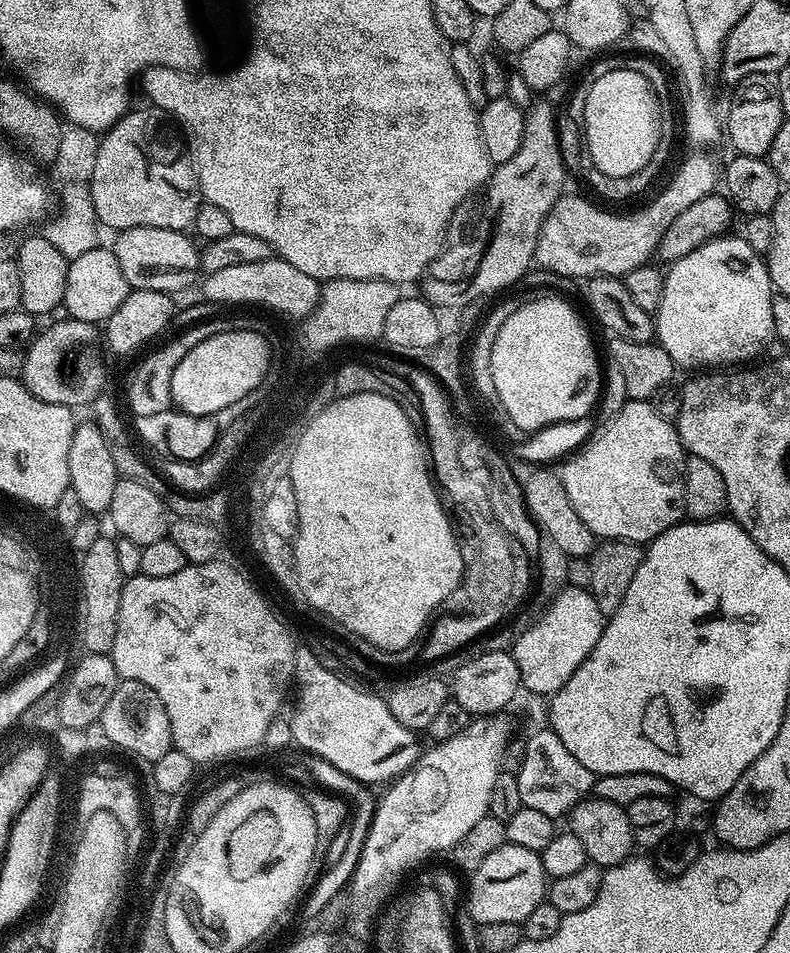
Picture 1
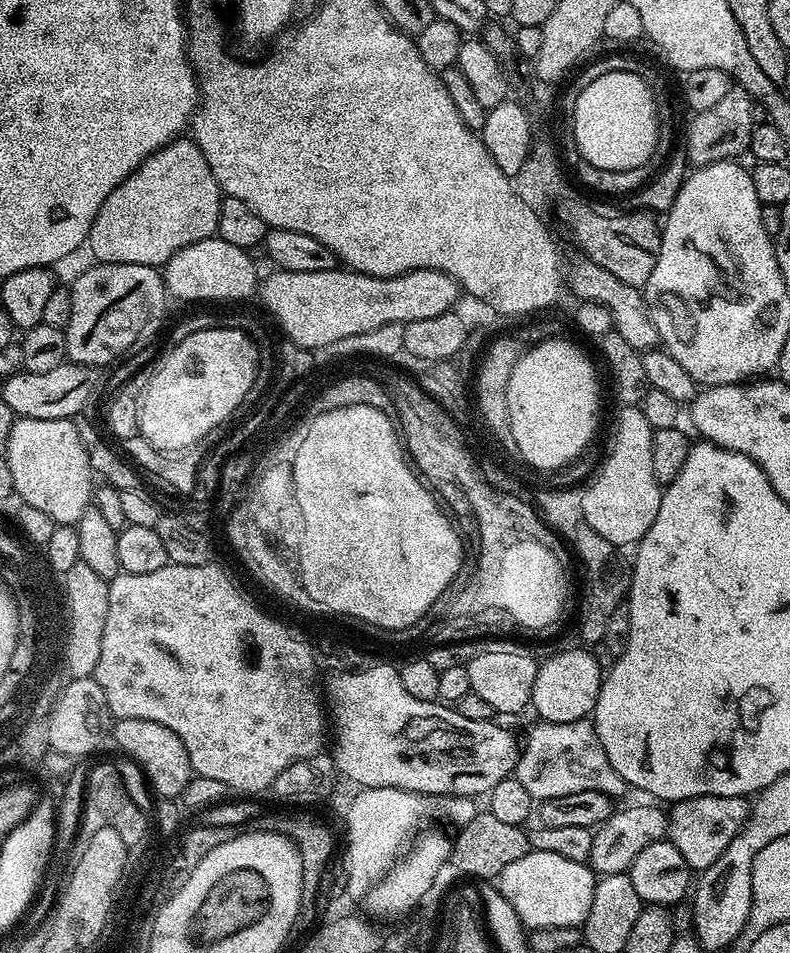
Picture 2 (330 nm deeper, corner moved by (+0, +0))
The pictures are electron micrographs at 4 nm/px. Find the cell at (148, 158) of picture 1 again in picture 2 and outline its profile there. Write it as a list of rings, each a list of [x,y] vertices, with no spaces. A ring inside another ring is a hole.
[[[191,138],[174,139],[147,156],[108,195],[106,202],[102,202],[102,210],[98,210],[98,218],[94,218],[94,226],[90,226],[88,231],[87,251],[92,251],[93,261],[102,264],[137,264],[159,269],[178,250],[216,236],[221,199],[218,182],[196,141]]]

